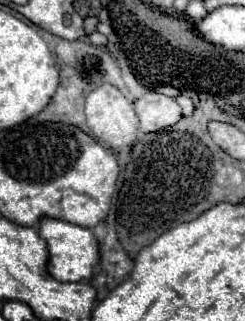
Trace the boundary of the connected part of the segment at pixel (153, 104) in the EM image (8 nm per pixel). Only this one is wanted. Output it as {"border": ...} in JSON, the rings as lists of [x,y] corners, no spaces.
{"border":[[[148,91],[140,99],[136,99],[134,109],[140,119],[140,129],[144,133],[162,131],[162,129],[178,123],[182,117],[182,111],[172,97],[166,97],[166,95],[154,93],[154,91]]]}

